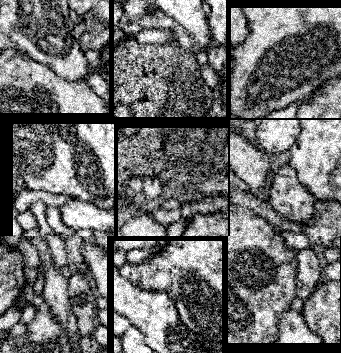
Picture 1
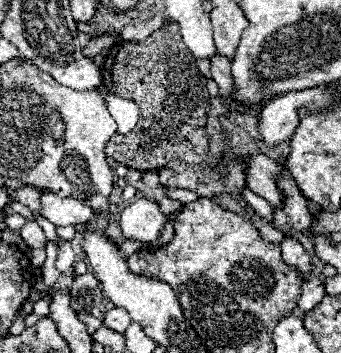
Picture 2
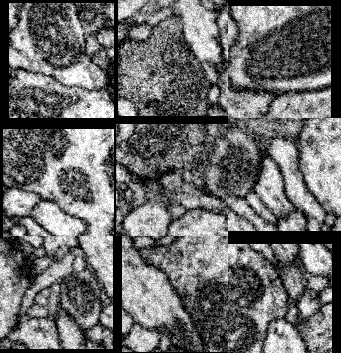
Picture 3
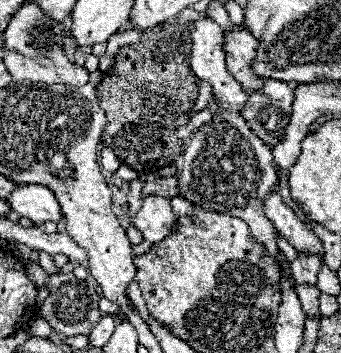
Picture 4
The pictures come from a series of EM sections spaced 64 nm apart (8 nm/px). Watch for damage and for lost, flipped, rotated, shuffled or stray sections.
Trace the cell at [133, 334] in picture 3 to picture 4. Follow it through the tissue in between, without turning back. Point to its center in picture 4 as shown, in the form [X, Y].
[123, 347]

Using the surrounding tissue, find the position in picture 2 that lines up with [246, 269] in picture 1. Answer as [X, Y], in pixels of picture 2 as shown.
[248, 280]

